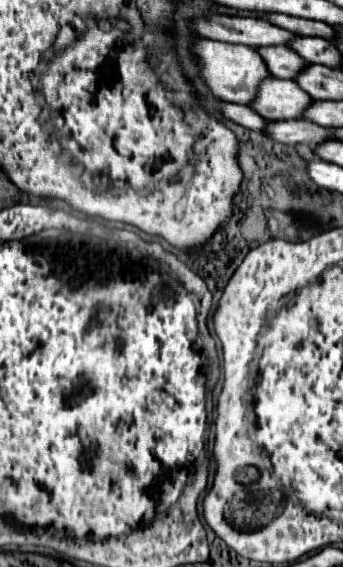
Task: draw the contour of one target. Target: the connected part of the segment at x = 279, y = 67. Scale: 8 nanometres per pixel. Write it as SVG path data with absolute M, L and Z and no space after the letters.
M287 45L285 47L261 47L259 53L265 59L273 77L295 79L295 75L299 75L299 71L309 67L309 63L299 53L289 49Z

